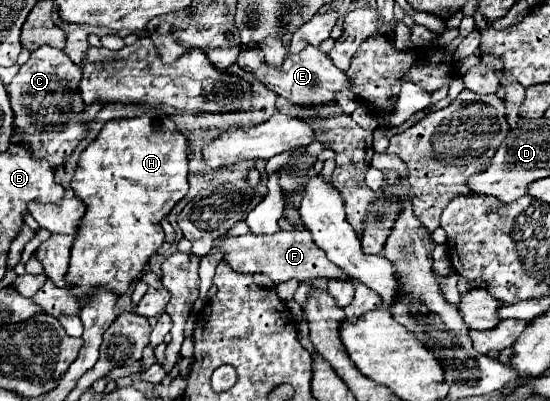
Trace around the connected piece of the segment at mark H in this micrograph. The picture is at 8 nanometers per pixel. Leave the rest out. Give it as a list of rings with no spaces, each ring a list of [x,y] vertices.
[[[167,116],[151,118],[125,118],[105,122],[99,136],[81,152],[79,166],[71,180],[71,190],[85,204],[85,216],[77,226],[77,234],[71,248],[71,264],[67,270],[67,284],[77,290],[71,290],[79,302],[85,302],[95,288],[105,288],[115,296],[129,292],[131,284],[143,274],[149,258],[163,244],[161,220],[171,212],[171,208],[187,194],[187,140],[183,134],[175,132],[175,122]]]

